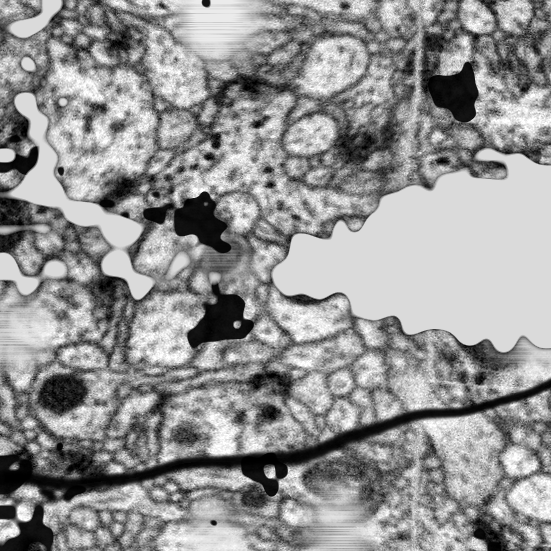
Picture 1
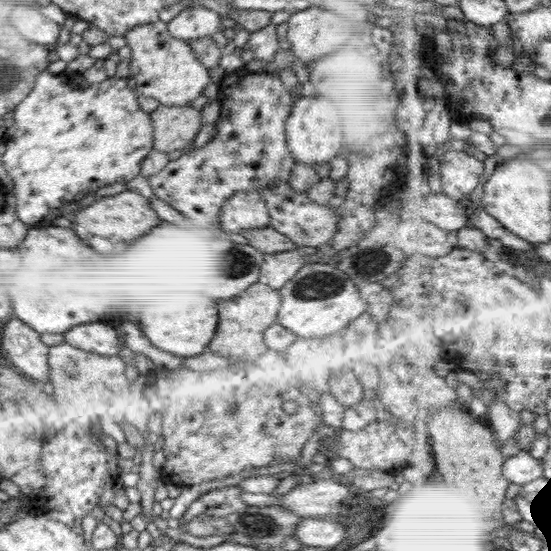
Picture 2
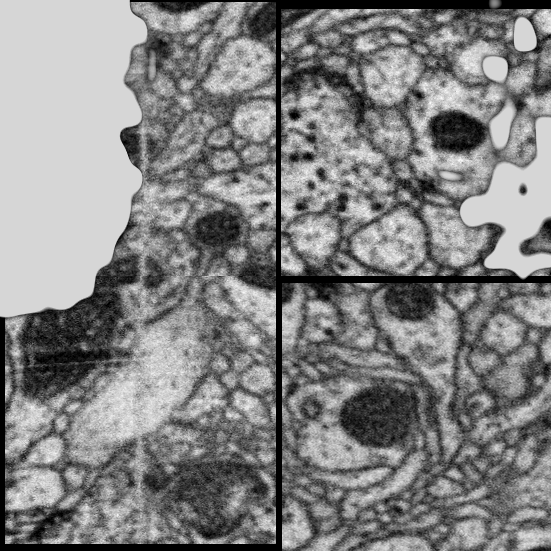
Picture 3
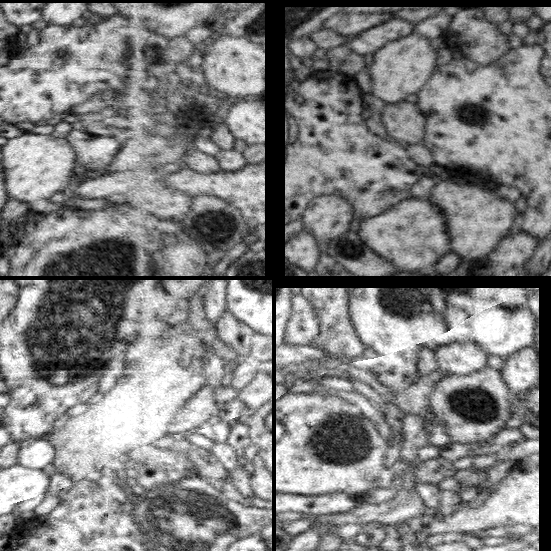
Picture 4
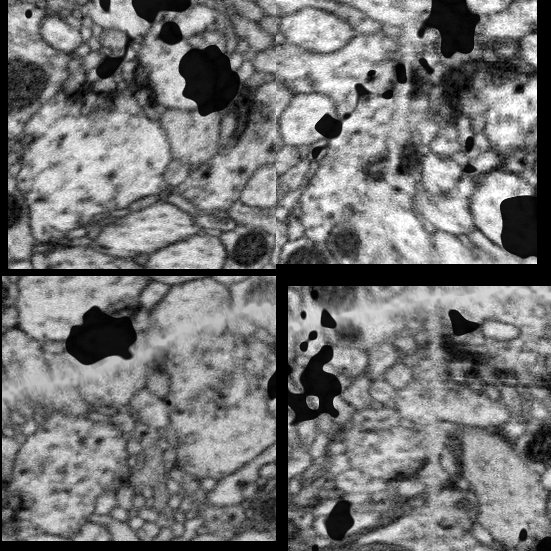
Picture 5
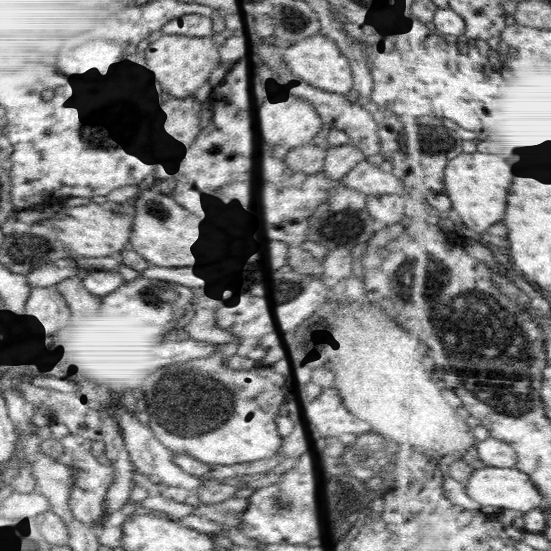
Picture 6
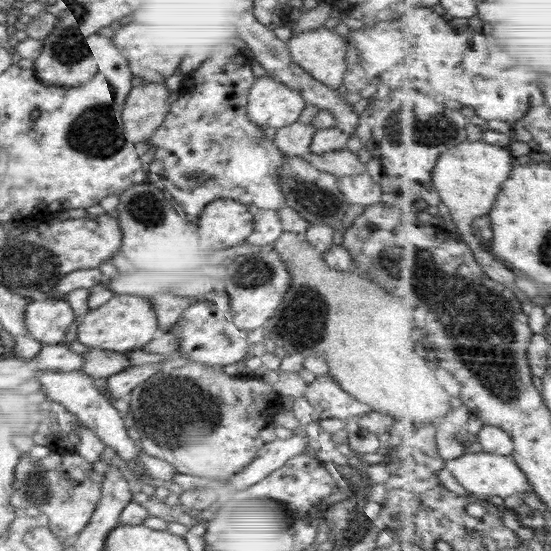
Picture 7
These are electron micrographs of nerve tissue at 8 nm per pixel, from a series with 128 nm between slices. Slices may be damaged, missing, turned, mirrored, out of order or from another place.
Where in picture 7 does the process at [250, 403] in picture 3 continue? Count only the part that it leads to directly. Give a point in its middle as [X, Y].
[272, 457]

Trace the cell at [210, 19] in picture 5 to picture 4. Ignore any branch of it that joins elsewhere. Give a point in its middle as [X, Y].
[368, 42]

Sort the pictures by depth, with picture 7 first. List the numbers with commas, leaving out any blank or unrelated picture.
7, 6, 3, 4, 1, 2, 5

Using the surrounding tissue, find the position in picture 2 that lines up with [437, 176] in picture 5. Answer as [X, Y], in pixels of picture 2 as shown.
[461, 178]

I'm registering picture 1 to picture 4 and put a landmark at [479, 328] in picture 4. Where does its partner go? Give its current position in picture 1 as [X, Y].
[50, 323]

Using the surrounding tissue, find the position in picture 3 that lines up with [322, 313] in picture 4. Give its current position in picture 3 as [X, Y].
[330, 315]

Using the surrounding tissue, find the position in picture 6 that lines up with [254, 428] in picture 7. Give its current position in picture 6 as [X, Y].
[268, 414]

